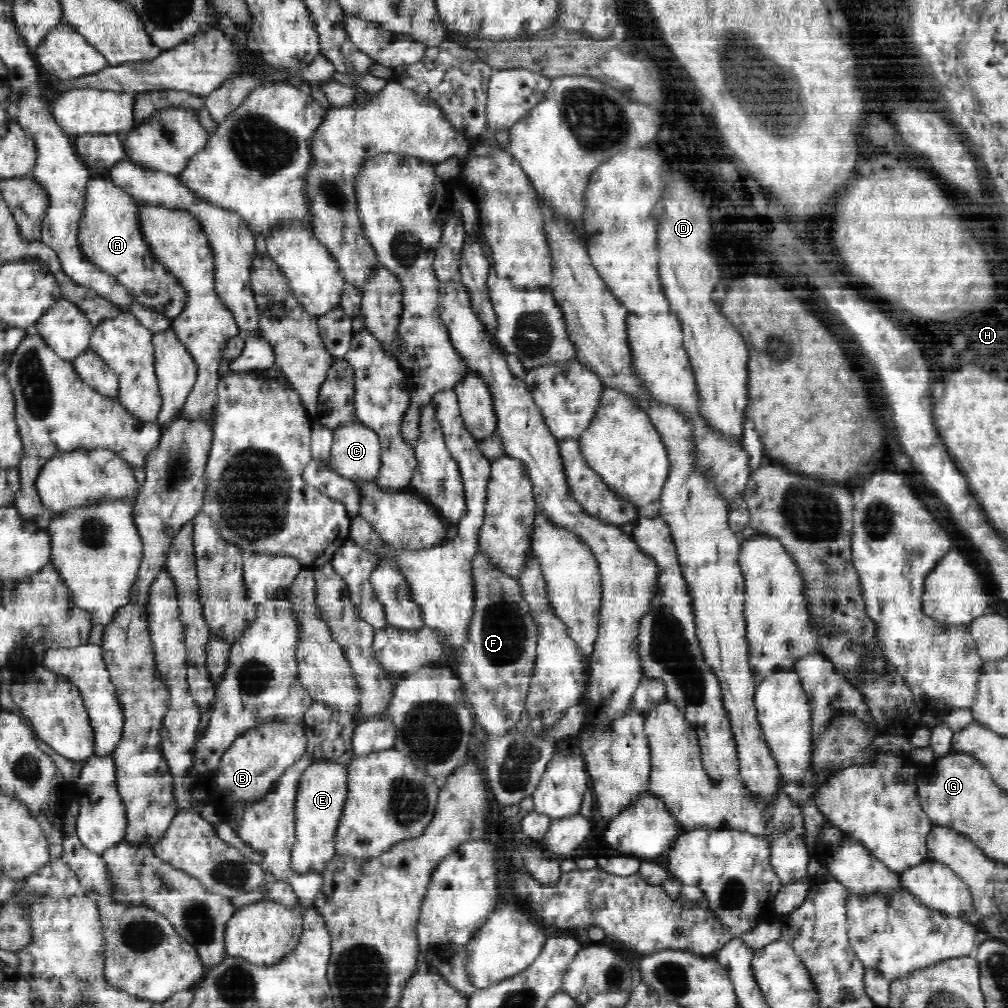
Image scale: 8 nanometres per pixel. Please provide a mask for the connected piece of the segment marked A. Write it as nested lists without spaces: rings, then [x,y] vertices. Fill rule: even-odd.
[[[104,177],[92,178],[85,186],[85,201],[78,219],[77,238],[81,252],[100,270],[116,277],[145,307],[175,319],[184,310],[186,292],[149,252],[141,232],[138,204],[128,193]]]

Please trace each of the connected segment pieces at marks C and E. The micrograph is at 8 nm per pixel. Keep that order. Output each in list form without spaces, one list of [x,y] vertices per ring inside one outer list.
[[[356,418],[338,426],[333,431],[333,446],[327,468],[354,483],[374,481],[381,468],[381,445],[372,428],[361,424]]]
[[[314,761],[302,774],[295,802],[295,843],[291,867],[297,873],[322,873],[336,855],[335,834],[348,794],[347,765],[332,761]]]

